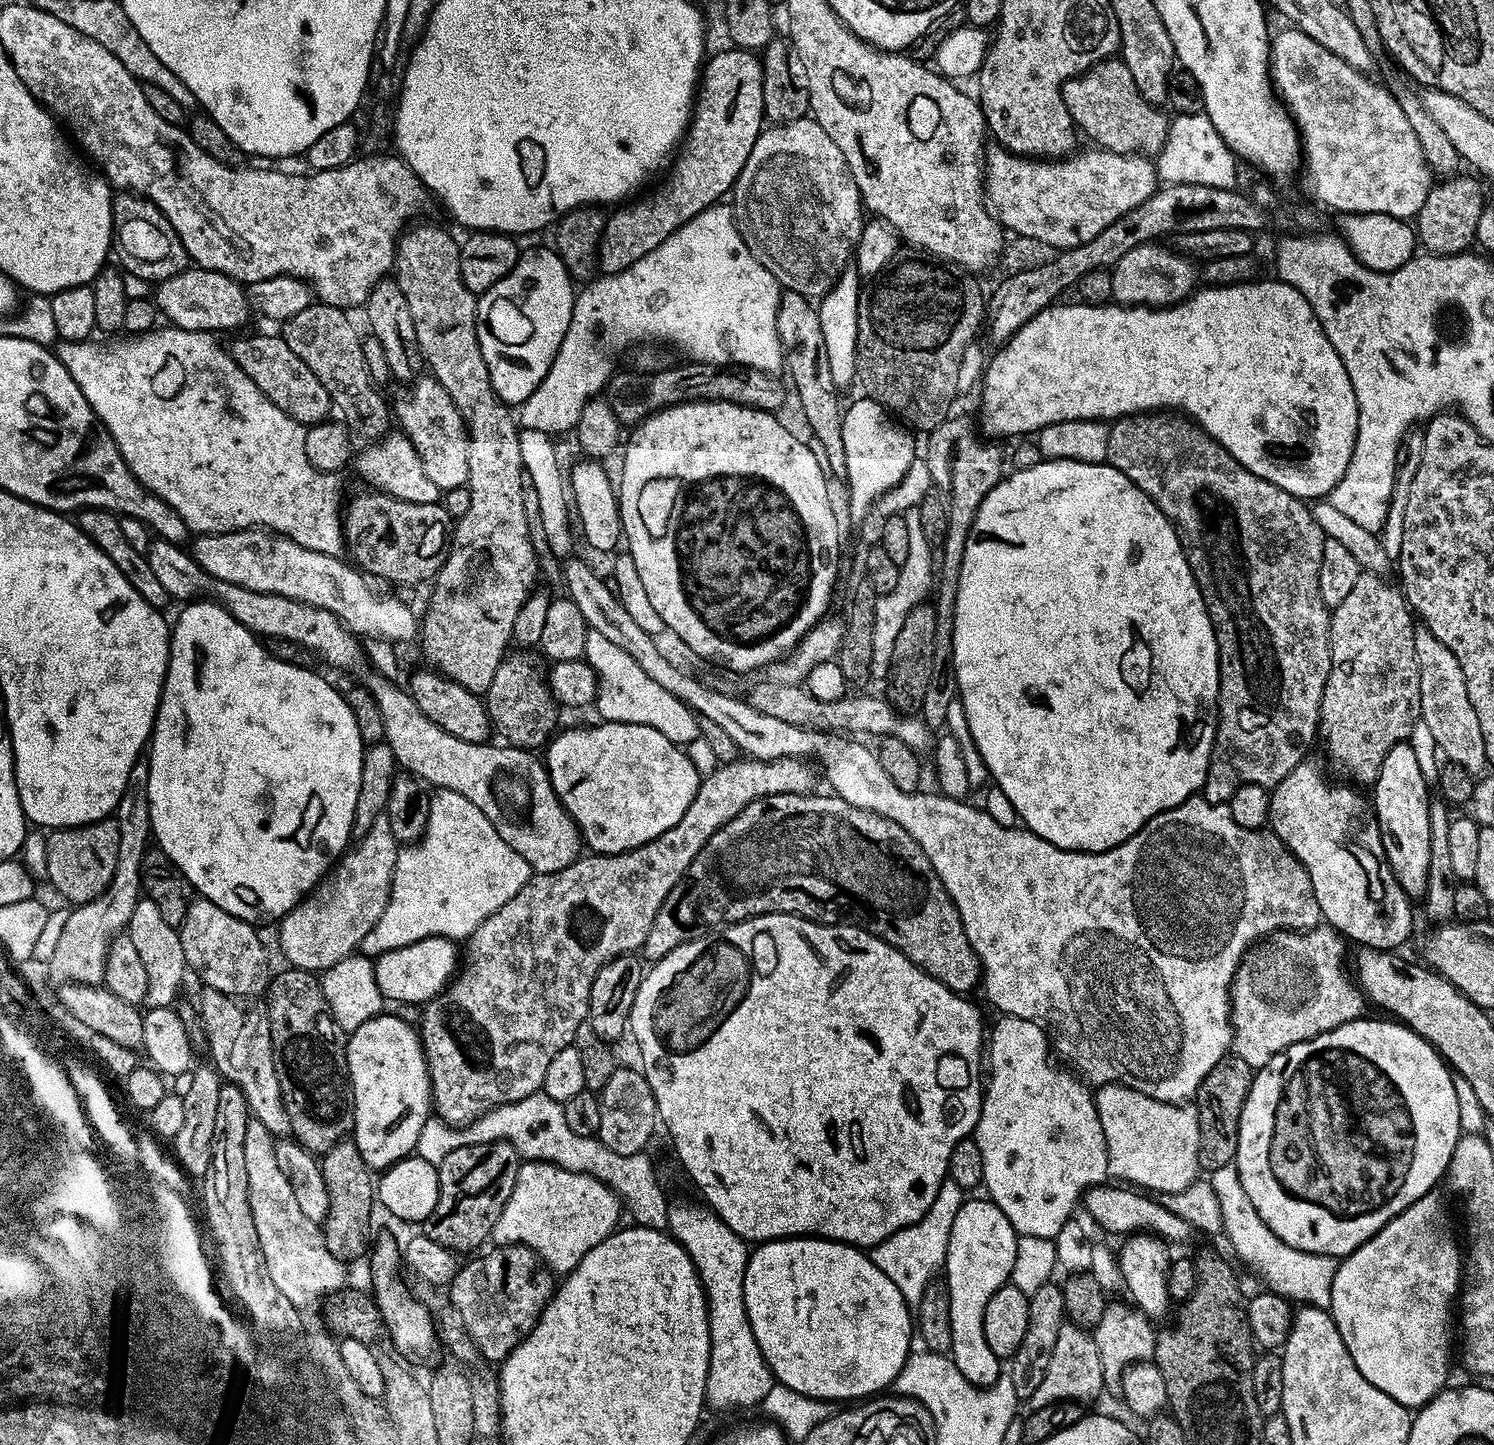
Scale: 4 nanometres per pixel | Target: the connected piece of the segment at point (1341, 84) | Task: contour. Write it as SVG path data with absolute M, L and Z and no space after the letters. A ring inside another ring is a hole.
M1288 26L1285 32L1275 33L1274 39L1270 44L1270 76L1274 81L1275 91L1278 93L1279 99L1285 105L1290 106L1291 115L1297 122L1297 127L1302 135L1302 148L1306 153L1306 172L1308 168L1308 176L1312 179L1312 192L1324 204L1329 204L1332 208L1337 208L1337 213L1351 214L1354 212L1377 212L1378 214L1390 214L1399 220L1411 221L1419 214L1422 206L1426 202L1426 198L1432 192L1434 187L1434 175L1429 167L1426 158L1423 156L1422 146L1419 144L1418 138L1411 129L1410 122L1407 121L1404 113L1404 105L1400 100L1396 101L1390 93L1387 92L1383 83L1371 80L1370 77L1359 68L1352 68L1342 57L1336 56L1330 50L1322 47L1318 42L1314 42L1314 38L1310 38L1306 33L1301 32L1295 26Z

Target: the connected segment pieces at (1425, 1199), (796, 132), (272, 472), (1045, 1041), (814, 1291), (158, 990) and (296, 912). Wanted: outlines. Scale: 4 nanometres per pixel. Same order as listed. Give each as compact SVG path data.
M1439 1191L1428 1192L1418 1198L1406 1210L1402 1210L1382 1230L1375 1232L1362 1246L1358 1246L1349 1256L1343 1257L1336 1265L1334 1282L1332 1283L1332 1307L1330 1309L1334 1322L1338 1326L1338 1334L1342 1334L1342 1342L1346 1342L1346 1350L1350 1350L1350 1358L1354 1358L1354 1366L1370 1382L1370 1386L1378 1386L1382 1394L1390 1394L1394 1402L1403 1408L1419 1410L1430 1403L1438 1393L1444 1391L1448 1380L1448 1323L1454 1320L1454 1301L1462 1287L1462 1248L1456 1245L1452 1232L1448 1229L1448 1212L1444 1209L1444 1200Z
M811 118L791 120L789 124L768 126L761 131L758 142L754 142L754 150L750 150L750 158L746 158L746 166L742 166L742 170L734 182L730 193L730 207L732 215L736 218L736 228L742 234L746 246L754 254L754 258L758 258L758 262L762 262L762 266L766 266L766 270L770 270L770 274L774 274L781 289L797 292L809 298L822 298L832 291L838 273L842 272L846 266L844 259L847 256L849 259L866 223L866 209L860 199L860 191L854 182L852 171L848 169L848 163L842 150L838 150L838 146L834 146L834 138L830 138L830 134L826 134L826 130L822 130L822 126L818 126L818 122Z
M160 326L150 332L137 335L135 338L124 338L121 344L69 344L60 342L54 351L66 366L70 378L82 390L86 402L94 410L96 419L104 425L104 429L114 438L126 466L136 475L137 480L150 489L155 496L162 498L186 522L189 530L196 534L210 532L234 532L237 528L259 526L273 533L289 536L294 542L306 546L310 550L318 550L322 554L340 556L345 551L346 541L342 527L342 500L340 504L340 476L335 472L319 472L306 458L306 444L304 442L305 425L298 423L292 416L287 416L234 362L231 351L219 344L217 337L210 332L191 332L175 326Z
M1001 1015L1000 1021L990 1028L990 1043L987 1045L986 1052L992 1055L992 1081L987 1081L986 1091L982 1096L980 1106L980 1117L976 1123L976 1131L974 1139L978 1142L978 1150L982 1150L982 1174L984 1182L982 1185L987 1199L997 1204L1002 1210L1002 1214L1006 1214L1006 1218L1010 1218L1010 1226L1014 1226L1014 1230L1021 1236L1037 1236L1038 1238L1046 1238L1052 1240L1062 1226L1066 1222L1073 1219L1075 1208L1078 1208L1078 1201L1083 1197L1089 1188L1098 1184L1103 1184L1109 1179L1108 1175L1108 1147L1106 1146L1106 1138L1102 1134L1102 1122L1100 1115L1096 1109L1096 1102L1093 1093L1090 1091L1089 1085L1083 1079L1071 1076L1068 1072L1063 1072L1060 1068L1055 1068L1048 1061L1048 1048L1050 1052L1050 1040L1046 1035L1045 1029L1040 1025L1030 1022L1026 1018L1018 1018L1017 1016Z
M785 1238L783 1240L765 1240L751 1249L744 1275L744 1301L746 1302L746 1318L750 1322L750 1330L754 1330L754 1338L758 1342L758 1350L766 1358L768 1368L773 1377L781 1385L812 1398L842 1402L864 1400L893 1385L902 1366L910 1358L910 1342L914 1340L914 1320L911 1307L902 1298L901 1291L886 1274L874 1265L871 1257L861 1249L840 1241L823 1238Z
M144 896L134 908L134 914L126 927L126 933L135 945L146 969L146 975L148 975L148 986L143 1005L147 1009L171 1005L182 984L184 974L188 972L179 931L166 922L166 918L159 913L158 906L153 900Z
M377 818L374 826L370 826L367 834L359 837L355 844L351 850L345 851L324 879L279 921L280 952L291 967L323 973L342 958L353 955L362 938L366 938L366 934L374 930L378 918L382 918L392 893L392 875L398 851L388 819Z

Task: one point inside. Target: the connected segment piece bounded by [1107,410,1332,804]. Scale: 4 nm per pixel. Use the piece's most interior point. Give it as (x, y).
(1255, 550)

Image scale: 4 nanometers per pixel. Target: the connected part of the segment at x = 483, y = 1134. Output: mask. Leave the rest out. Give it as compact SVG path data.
M542 1090L516 1103L501 1104L468 1125L453 1126L437 1116L430 1116L424 1123L415 1151L422 1159L439 1166L447 1154L462 1146L492 1144L500 1140L512 1144L523 1161L549 1162L567 1172L586 1173L595 1177L621 1198L627 1215L629 1212L635 1225L660 1231L667 1229L670 1202L664 1198L649 1153L617 1154L599 1137L582 1137L574 1133L567 1125L563 1105Z

